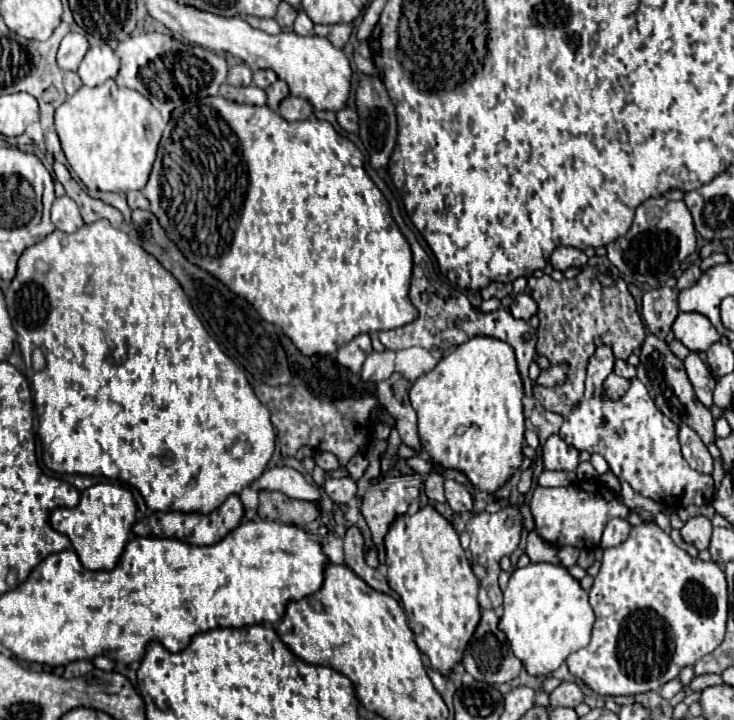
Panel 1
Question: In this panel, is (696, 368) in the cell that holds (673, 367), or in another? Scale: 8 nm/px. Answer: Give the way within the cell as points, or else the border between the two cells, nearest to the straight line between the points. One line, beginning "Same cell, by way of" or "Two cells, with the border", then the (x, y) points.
Two cells, with the border (684, 361), (684, 369), (691, 381), (695, 396), (703, 406), (710, 408)

